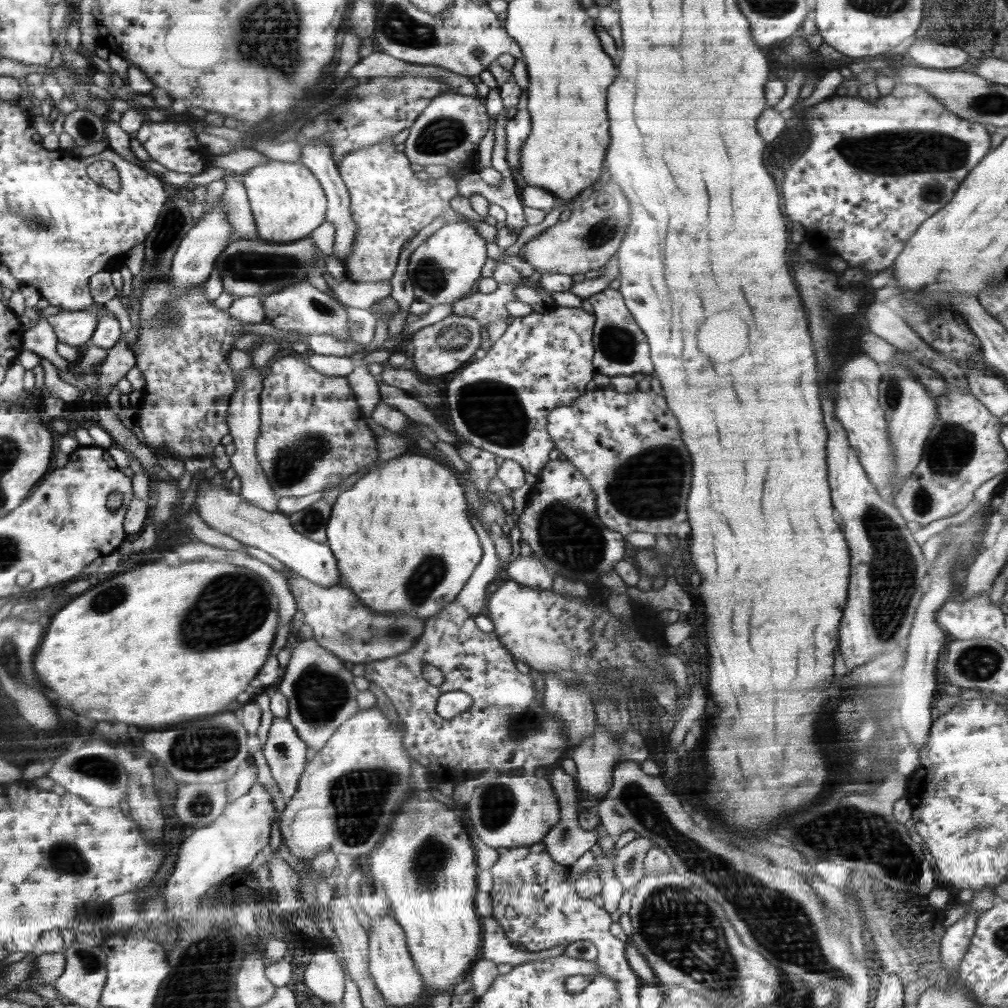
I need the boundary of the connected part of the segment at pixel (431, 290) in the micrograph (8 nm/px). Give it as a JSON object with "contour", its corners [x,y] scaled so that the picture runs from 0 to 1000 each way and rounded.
{"contour":[[[457,213],[457,216],[448,222],[438,224],[421,239],[407,253],[405,260],[405,282],[411,288],[413,301],[418,306],[433,304],[433,302],[446,302],[460,295],[465,294],[466,287],[476,275],[476,268],[485,258],[482,254],[482,237],[478,236],[467,222],[463,221],[464,216]]]}

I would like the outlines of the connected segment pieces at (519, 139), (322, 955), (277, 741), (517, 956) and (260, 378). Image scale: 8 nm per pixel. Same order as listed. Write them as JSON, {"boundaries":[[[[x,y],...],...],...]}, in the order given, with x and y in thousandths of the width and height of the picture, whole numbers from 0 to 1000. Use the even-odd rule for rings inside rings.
{"boundaries":[[[[522,111],[522,115],[514,115],[512,112],[505,123],[500,127],[502,133],[502,161],[515,171],[517,164],[517,147],[525,139],[528,132],[528,117],[526,112]]],[[[329,940],[313,942],[302,965],[302,976],[321,994],[337,998],[341,986],[341,964]]],[[[271,712],[260,746],[284,797],[291,791],[298,771],[307,757],[304,743],[305,738],[296,730],[285,712]]],[[[481,910],[478,927],[478,948],[494,956],[507,956],[509,959],[520,956],[523,952],[538,952],[558,947],[563,938],[550,938],[536,944],[521,943],[502,929],[500,922],[490,910]]],[[[251,360],[247,361],[237,373],[240,374],[240,381],[236,382],[230,395],[228,404],[227,422],[233,447],[229,452],[230,462],[233,470],[239,476],[238,491],[244,498],[252,499],[262,506],[272,508],[278,507],[275,498],[278,496],[273,490],[263,467],[261,466],[257,454],[255,453],[255,438],[259,423],[259,389],[262,386],[263,373],[266,371],[267,363],[260,367],[254,365]]]]}

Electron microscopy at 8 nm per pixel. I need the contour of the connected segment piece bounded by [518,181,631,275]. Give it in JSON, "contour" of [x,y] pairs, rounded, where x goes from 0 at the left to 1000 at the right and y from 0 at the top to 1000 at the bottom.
{"contour":[[[604,180],[600,184],[584,189],[562,219],[554,218],[548,225],[538,229],[533,235],[524,239],[515,248],[514,253],[518,254],[520,260],[528,262],[530,268],[538,273],[542,271],[580,272],[584,268],[594,268],[607,254],[612,252],[614,244],[617,243],[621,235],[622,227],[625,226],[625,220],[625,200],[623,200],[620,190],[613,182]]]}

